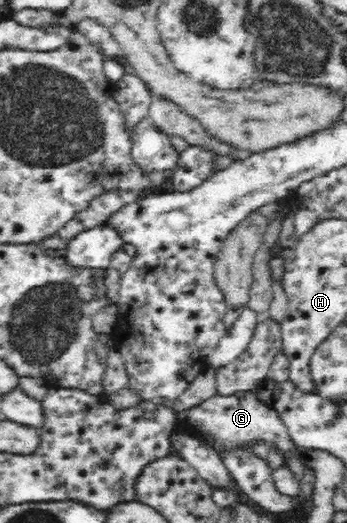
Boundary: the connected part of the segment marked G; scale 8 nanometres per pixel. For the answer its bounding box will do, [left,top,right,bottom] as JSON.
[177,391,304,463]

